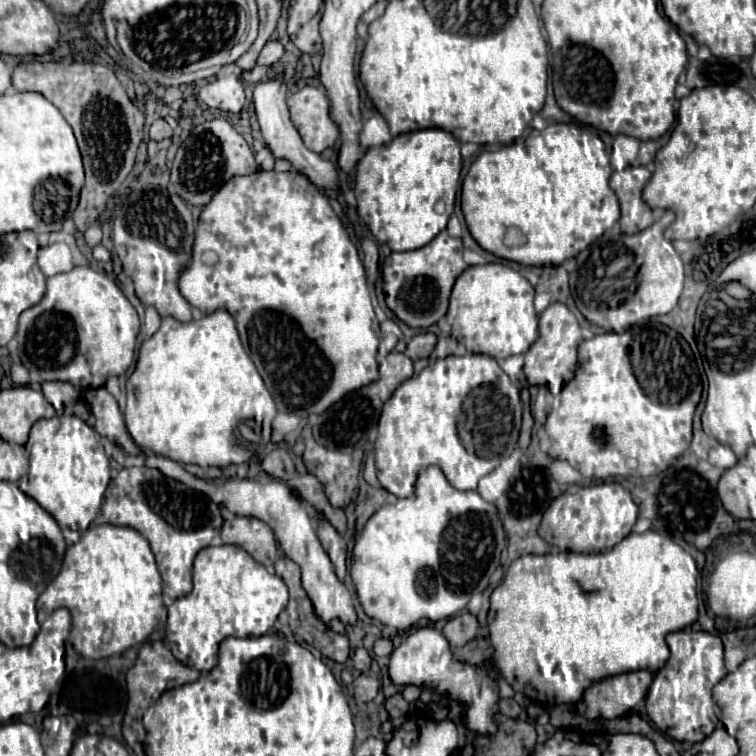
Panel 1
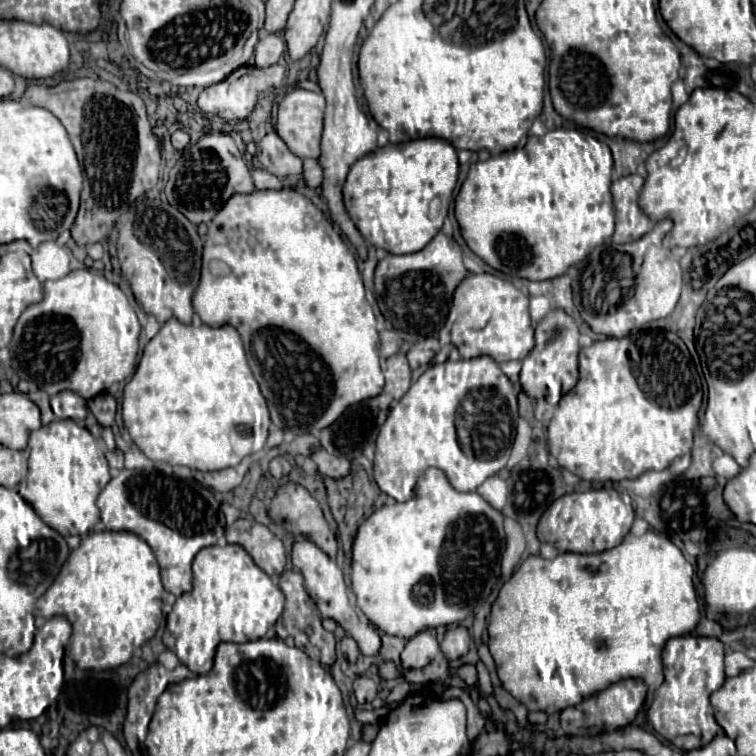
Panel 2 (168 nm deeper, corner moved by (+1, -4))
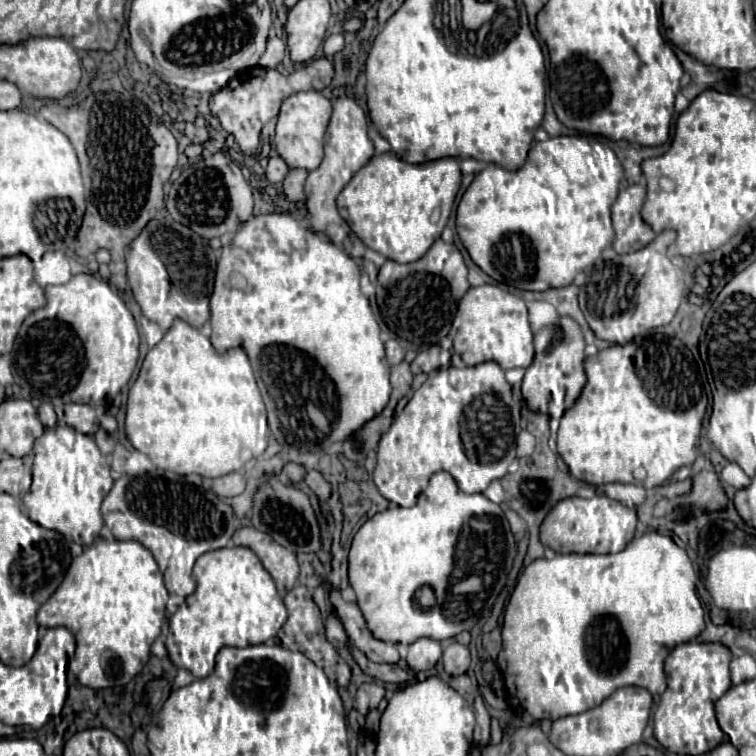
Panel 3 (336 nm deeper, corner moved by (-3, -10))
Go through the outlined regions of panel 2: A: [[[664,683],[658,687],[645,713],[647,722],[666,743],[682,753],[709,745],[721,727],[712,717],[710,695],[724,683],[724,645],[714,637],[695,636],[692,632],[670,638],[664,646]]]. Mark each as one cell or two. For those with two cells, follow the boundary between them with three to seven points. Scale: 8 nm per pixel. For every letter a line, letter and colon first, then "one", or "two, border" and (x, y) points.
A: one

